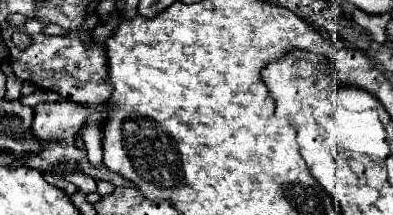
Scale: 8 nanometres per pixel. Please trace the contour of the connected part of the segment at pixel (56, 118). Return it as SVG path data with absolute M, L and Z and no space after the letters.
M60 100L54 104L38 104L34 108L32 130L40 140L60 140L70 142L86 124L94 110L90 106Z

